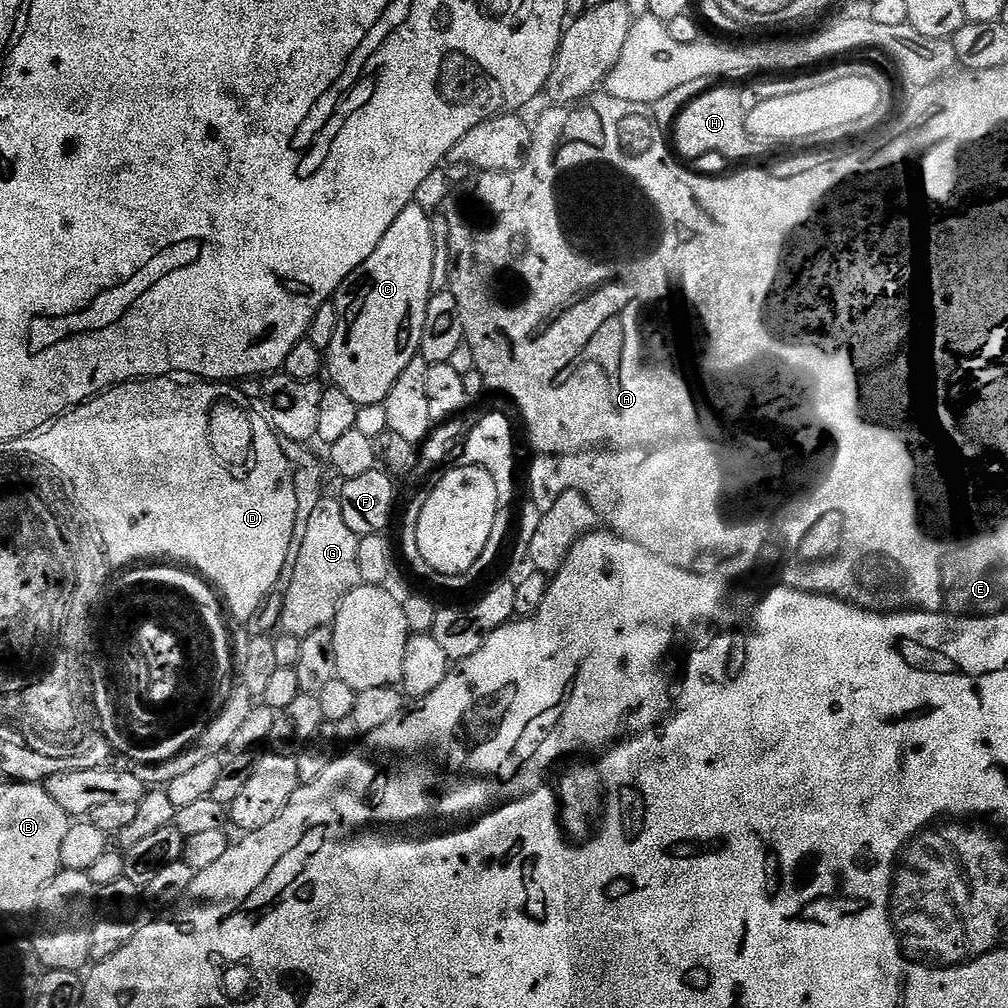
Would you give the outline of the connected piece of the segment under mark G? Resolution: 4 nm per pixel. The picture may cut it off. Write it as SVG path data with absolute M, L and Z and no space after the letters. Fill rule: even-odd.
M325 495L318 506L314 506L306 534L298 537L294 548L294 559L283 585L283 635L302 638L318 628L331 625L346 594L350 594L350 590L360 587L362 583L358 570L359 545L360 537L354 534L354 530L350 530L350 526L346 526L346 517L342 514L339 499L335 495Z

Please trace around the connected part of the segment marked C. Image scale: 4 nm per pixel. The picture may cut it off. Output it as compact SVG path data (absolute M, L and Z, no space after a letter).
M415 202L408 204L406 210L394 218L394 226L386 230L382 242L378 242L378 250L374 250L374 254L370 254L356 272L349 274L335 297L340 321L338 330L334 330L334 342L330 342L326 350L326 372L332 375L331 383L360 406L383 404L394 382L398 382L398 374L402 374L402 370L406 370L419 353L422 326L426 326L426 306L433 294L436 228L432 219L422 206Z

